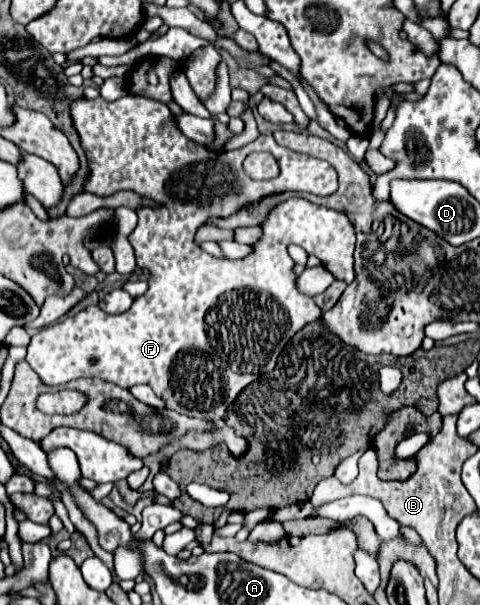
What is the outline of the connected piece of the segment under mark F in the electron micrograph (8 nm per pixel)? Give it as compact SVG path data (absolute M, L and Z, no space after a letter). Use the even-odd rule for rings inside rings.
M127 94L115 102L107 102L103 98L79 98L71 104L71 120L89 160L89 178L83 184L85 192L95 196L113 196L119 190L133 190L135 194L159 204L157 208L139 208L139 224L129 234L137 267L149 271L149 288L143 296L137 296L133 306L123 314L107 314L99 306L87 306L63 322L41 328L31 338L25 360L47 386L61 386L77 378L103 378L123 388L149 384L153 392L165 400L167 408L173 408L179 414L199 420L223 418L231 400L235 400L247 384L257 380L263 372L271 372L271 368L275 368L283 344L287 344L287 340L291 340L303 324L321 318L321 310L313 298L305 296L297 288L297 274L293 272L295 263L287 250L289 244L297 244L307 254L317 256L337 280L351 284L355 278L355 230L341 212L311 204L303 198L291 198L271 210L261 226L263 240L255 244L253 254L243 259L213 258L195 244L195 232L207 224L207 220L227 218L229 214L241 212L271 194L309 192L317 196L331 196L337 190L335 168L331 168L325 160L279 146L272 135L260 135L249 146L235 152L215 154L205 146L187 140L179 128L175 128L169 108L163 102L145 96ZM261 151L271 152L277 158L281 166L279 178L257 182L245 174L243 160L251 152Z

